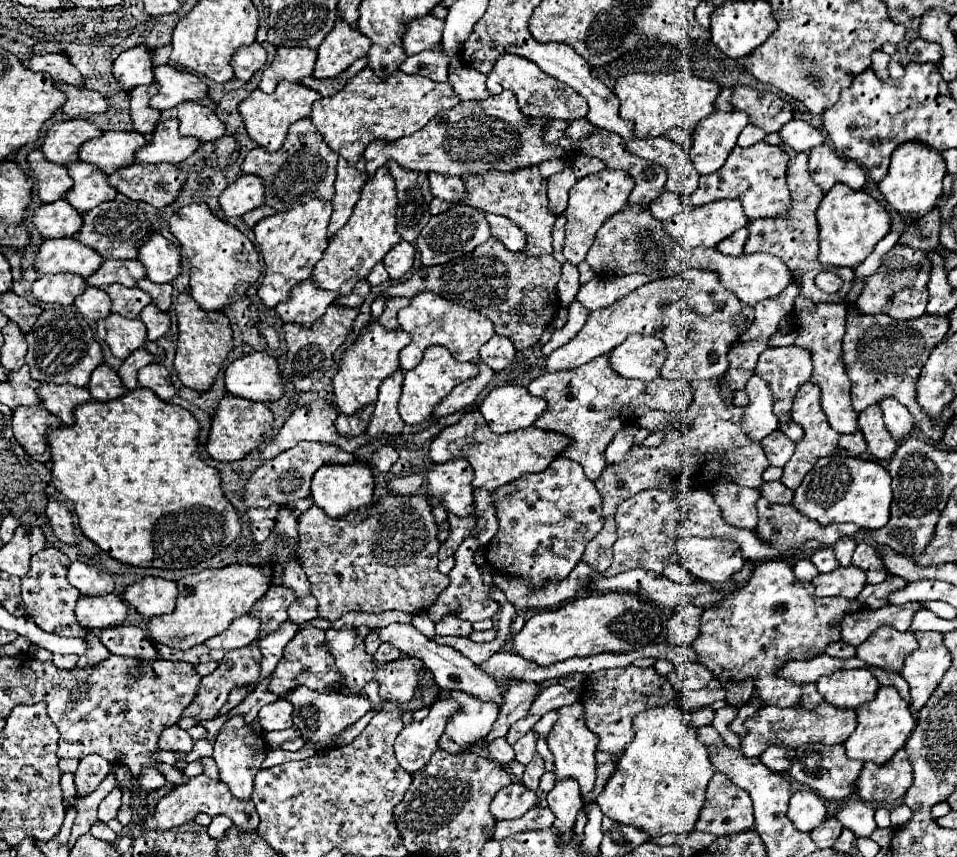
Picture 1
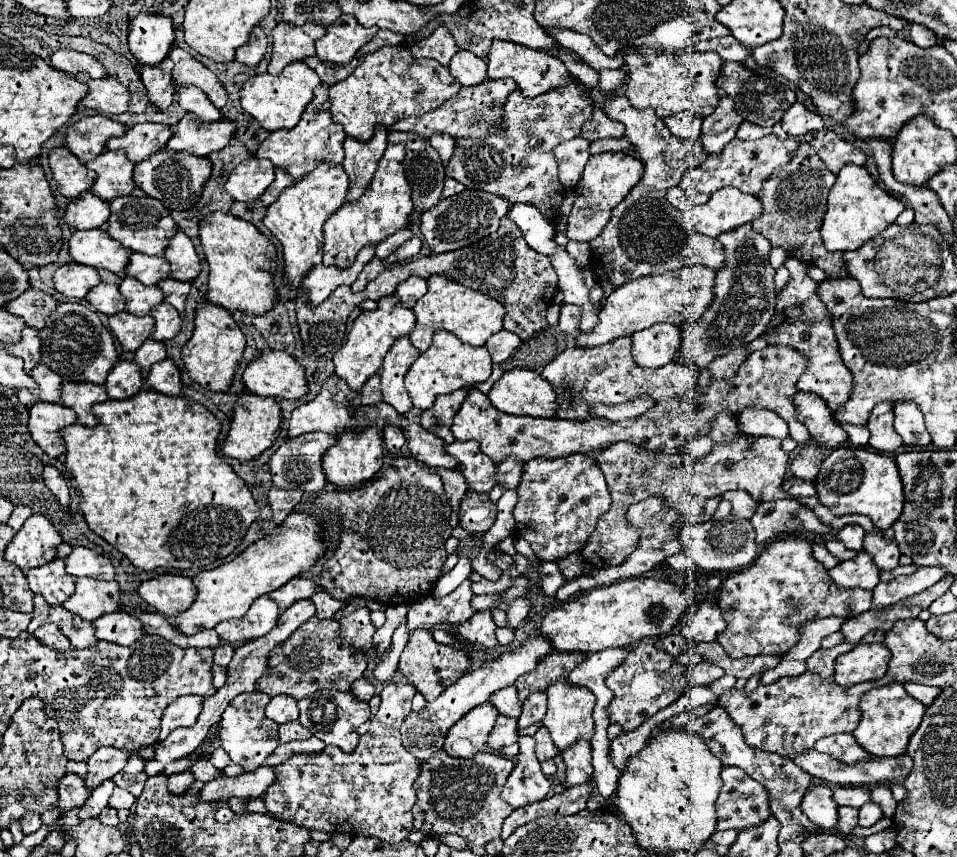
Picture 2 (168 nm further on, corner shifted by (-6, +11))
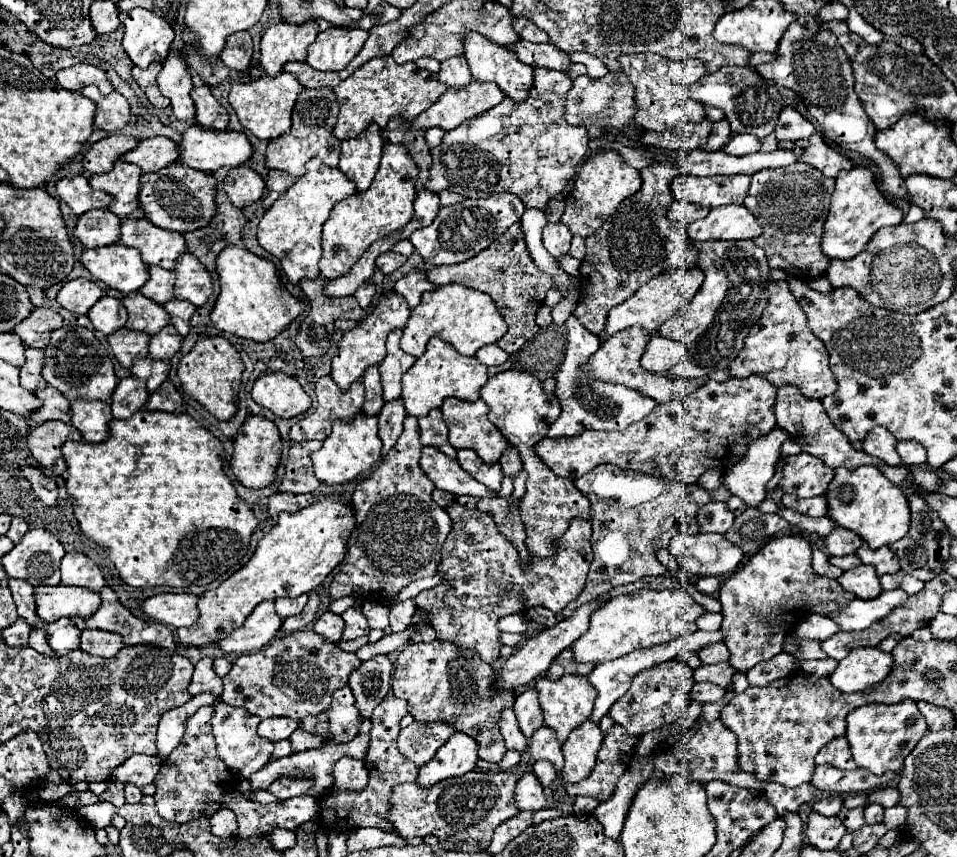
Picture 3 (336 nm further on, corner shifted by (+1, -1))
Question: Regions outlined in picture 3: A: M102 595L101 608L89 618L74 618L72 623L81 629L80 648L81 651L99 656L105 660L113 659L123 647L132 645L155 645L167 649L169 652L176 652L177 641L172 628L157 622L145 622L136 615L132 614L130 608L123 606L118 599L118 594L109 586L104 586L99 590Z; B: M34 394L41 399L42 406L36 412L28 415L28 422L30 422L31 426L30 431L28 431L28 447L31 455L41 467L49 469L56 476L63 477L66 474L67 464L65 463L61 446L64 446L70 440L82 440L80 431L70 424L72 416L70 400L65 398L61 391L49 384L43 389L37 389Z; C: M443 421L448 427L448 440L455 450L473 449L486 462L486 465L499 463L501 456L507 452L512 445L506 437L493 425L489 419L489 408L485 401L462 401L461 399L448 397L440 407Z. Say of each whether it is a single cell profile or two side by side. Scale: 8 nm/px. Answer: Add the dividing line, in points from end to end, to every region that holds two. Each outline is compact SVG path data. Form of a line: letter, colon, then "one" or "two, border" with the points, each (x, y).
A: two, border (82, 630), (100, 628), (116, 632), (121, 636), (121, 640), (126, 645)
B: two, border (69, 423), (48, 419), (31, 427)
C: one

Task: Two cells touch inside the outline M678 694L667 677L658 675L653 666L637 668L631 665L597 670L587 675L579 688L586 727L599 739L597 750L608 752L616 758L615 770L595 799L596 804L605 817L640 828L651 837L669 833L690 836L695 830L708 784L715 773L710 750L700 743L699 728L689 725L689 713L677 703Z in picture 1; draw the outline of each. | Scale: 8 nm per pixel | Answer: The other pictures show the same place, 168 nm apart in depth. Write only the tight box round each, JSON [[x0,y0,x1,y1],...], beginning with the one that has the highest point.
[[579,665,678,758],[595,699,715,837]]

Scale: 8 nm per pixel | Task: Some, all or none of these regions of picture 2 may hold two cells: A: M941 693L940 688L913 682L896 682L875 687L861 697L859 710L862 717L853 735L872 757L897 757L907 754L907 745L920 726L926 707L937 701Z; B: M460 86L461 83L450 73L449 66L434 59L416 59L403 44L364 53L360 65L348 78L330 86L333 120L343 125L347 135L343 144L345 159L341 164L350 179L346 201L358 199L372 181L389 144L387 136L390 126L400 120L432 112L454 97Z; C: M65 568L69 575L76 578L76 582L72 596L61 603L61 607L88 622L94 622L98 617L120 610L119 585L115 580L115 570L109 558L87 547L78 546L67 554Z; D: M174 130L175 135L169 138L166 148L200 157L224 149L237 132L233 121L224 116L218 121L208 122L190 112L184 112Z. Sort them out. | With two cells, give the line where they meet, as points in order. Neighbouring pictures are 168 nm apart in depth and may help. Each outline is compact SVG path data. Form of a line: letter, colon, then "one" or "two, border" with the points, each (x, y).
A: two, border (903, 684), (903, 688), (911, 696), (926, 706)
B: two, border (388, 128), (380, 123), (367, 140), (347, 136)
C: two, border (76, 578), (92, 576), (104, 580), (114, 580)
D: one

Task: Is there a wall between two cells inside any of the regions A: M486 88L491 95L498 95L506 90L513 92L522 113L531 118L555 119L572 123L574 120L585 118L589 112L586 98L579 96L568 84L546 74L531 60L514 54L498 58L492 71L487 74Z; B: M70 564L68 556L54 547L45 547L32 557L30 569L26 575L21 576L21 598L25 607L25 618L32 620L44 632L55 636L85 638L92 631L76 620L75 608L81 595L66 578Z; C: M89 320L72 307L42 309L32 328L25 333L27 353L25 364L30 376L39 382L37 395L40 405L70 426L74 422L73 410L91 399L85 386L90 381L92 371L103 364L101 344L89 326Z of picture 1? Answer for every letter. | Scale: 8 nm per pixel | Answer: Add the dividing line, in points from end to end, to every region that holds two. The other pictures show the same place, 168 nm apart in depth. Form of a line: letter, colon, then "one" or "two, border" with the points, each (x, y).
A: one
B: one
C: two, border (39, 383), (41, 381), (52, 381), (84, 387)

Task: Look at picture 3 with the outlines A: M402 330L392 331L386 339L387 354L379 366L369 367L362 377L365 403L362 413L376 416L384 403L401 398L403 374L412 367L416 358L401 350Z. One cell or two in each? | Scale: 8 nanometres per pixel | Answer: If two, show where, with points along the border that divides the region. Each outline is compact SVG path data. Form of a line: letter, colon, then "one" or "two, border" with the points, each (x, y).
A: two, border (378, 366), (381, 395), (384, 402)

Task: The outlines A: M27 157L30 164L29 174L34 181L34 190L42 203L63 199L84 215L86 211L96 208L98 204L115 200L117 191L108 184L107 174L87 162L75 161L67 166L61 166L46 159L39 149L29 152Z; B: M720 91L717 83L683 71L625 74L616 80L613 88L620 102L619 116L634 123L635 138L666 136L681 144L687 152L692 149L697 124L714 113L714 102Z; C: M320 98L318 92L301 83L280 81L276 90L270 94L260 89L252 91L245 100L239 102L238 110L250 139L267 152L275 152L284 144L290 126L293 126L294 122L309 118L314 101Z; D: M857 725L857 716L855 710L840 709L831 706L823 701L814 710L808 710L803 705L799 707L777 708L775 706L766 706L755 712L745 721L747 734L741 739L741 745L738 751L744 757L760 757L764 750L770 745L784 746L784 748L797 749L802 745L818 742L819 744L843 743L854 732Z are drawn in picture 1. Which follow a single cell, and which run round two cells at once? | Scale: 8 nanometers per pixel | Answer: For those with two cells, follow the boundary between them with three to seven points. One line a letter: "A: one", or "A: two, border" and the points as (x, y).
A: two, border (67, 166), (67, 175), (72, 180), (72, 184), (63, 194), (63, 198)
B: two, border (692, 133), (682, 127), (674, 127), (664, 135)
C: one
D: one

